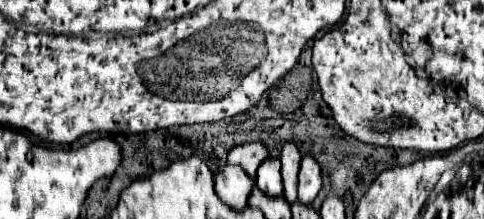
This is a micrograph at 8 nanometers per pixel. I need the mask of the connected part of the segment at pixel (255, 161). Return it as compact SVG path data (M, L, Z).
M254 141L254 143L244 143L234 147L228 153L228 163L230 165L240 165L242 169L246 169L246 173L256 175L256 169L262 161L266 161L270 157L268 147L262 141Z

